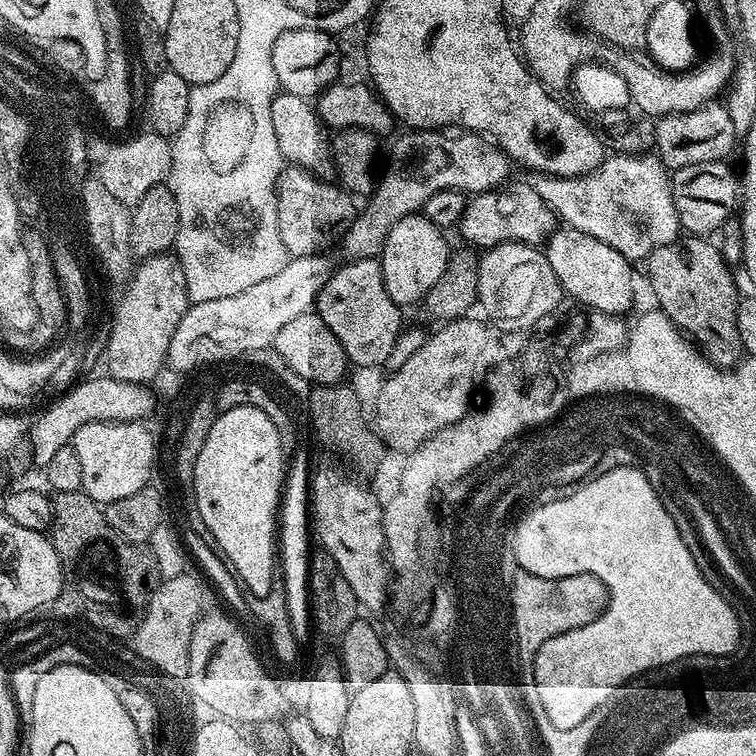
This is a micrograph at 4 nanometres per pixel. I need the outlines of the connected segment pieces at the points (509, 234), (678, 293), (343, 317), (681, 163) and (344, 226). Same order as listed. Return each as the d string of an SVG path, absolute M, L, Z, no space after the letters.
M509 182L496 188L493 192L478 192L469 199L466 210L462 214L458 225L458 232L461 232L469 240L471 247L476 250L487 250L499 244L530 244L540 246L547 241L548 237L556 231L558 227L558 217L546 202L542 202L542 197L538 195L538 190L532 188L531 183L515 184Z
M692 234L687 238L678 238L672 244L658 246L648 255L648 280L652 283L652 292L656 295L659 311L667 314L672 319L674 326L680 329L697 348L700 353L717 368L731 370L740 363L745 355L742 338L738 338L738 306L742 299L741 293L736 293L736 280L732 277L733 269L728 265L719 247L712 244L708 238L701 238Z
M379 259L348 260L341 268L339 265L317 294L314 310L322 322L334 330L334 338L342 342L342 350L346 350L349 365L355 367L356 364L360 368L383 365L402 331L402 308L393 302L386 290Z
M712 102L698 108L694 112L672 112L669 116L659 117L655 121L655 151L665 168L675 170L686 166L698 166L702 162L715 160L727 161L732 147L737 147L738 133L734 130L734 122L730 122L730 114L723 103Z
M285 167L276 183L278 198L278 234L289 257L314 256L328 250L348 231L349 224L358 211L353 197L339 183L323 176L315 176L305 168Z

